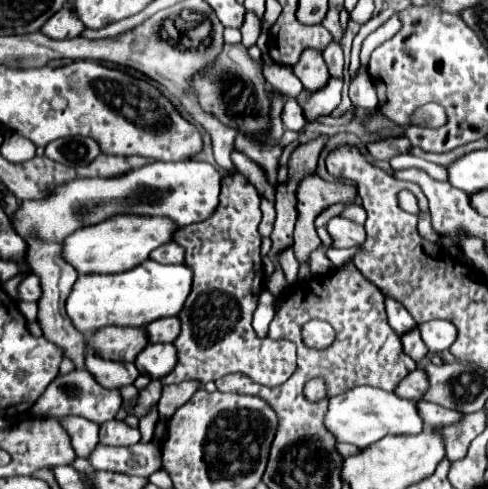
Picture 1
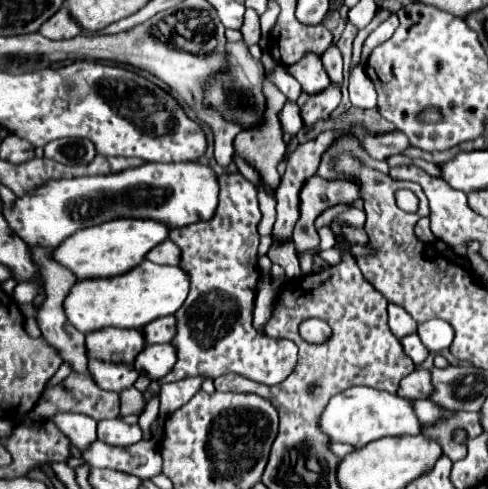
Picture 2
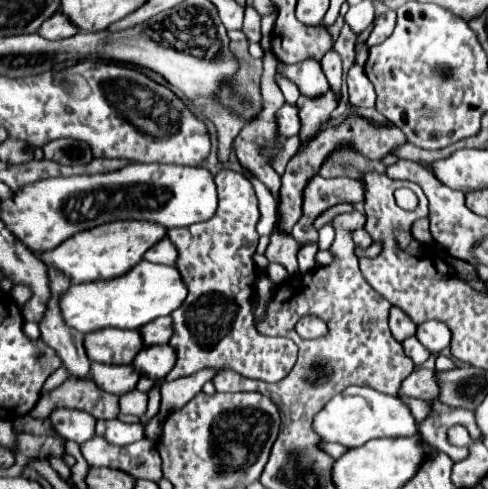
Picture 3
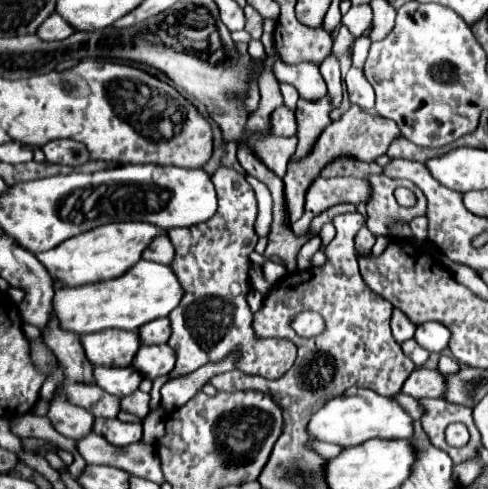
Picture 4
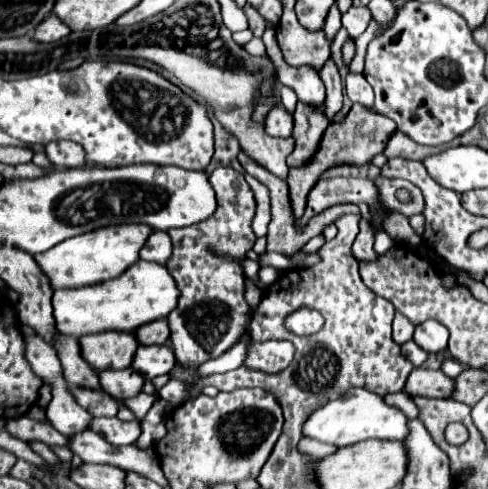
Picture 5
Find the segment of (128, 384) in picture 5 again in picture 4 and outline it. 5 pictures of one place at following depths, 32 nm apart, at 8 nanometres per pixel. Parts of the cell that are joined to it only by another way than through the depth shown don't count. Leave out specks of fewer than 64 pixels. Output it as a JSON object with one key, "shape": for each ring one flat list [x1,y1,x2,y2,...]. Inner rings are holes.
{"shape":[[94,366,94,374,96,374,96,384,108,394,114,394,118,398,138,390,138,384,142,380,140,372,136,372,136,368,132,366,126,366,126,368]]}

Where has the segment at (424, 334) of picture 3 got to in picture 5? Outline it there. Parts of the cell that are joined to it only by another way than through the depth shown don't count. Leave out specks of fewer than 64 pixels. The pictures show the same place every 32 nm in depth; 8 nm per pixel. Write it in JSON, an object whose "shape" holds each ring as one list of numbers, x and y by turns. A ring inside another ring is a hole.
{"shape":[[428,320,416,326,414,342,424,348,426,352,442,352,448,346,448,328,444,328,436,320]]}

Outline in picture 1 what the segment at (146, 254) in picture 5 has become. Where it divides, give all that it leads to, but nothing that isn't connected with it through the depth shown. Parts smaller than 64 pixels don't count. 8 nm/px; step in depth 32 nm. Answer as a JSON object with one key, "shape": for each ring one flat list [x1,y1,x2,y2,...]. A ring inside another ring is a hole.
{"shape":[[176,242,164,244,160,248,156,248,150,258,154,258,160,264,182,264,184,262,184,248,178,246]]}

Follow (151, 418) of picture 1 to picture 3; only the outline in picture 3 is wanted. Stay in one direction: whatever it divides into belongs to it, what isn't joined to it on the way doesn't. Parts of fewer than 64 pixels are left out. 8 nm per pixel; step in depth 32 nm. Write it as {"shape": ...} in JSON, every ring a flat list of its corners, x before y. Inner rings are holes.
{"shape":[[164,379,157,380,153,388,148,392,148,405,146,413,140,418,140,423,143,427,149,422,149,420,157,414,160,407,161,395,160,386]]}

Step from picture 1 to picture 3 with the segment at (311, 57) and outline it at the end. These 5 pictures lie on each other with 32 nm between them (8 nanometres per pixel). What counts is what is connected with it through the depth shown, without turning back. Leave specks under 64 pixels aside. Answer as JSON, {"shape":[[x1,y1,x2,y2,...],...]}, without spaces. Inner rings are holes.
{"shape":[[302,60,300,64,294,66,284,66,278,64,278,72,284,74,286,78,294,80,304,96,322,96,328,92,328,80,320,68,318,60]]}

